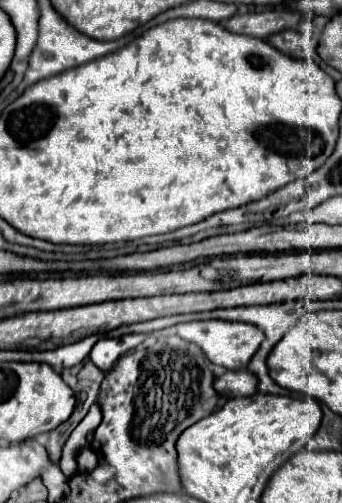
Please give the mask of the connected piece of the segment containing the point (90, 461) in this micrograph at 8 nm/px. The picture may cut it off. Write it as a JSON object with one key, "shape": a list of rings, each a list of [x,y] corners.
{"shape":[[[83,450],[83,452],[79,454],[79,470],[81,470],[81,472],[89,472],[89,470],[93,470],[95,466],[97,466],[95,454],[93,454],[91,450]]]}

